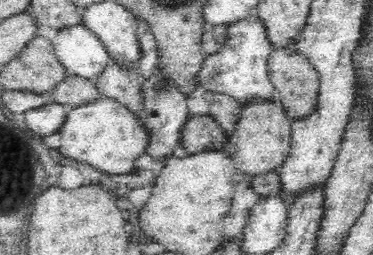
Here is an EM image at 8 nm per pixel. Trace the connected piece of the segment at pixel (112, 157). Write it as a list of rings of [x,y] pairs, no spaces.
[[[99,97],[93,102],[68,109],[65,121],[58,131],[61,136],[59,152],[68,159],[92,165],[113,175],[131,173],[137,157],[145,152],[149,130],[137,113],[110,97]]]

